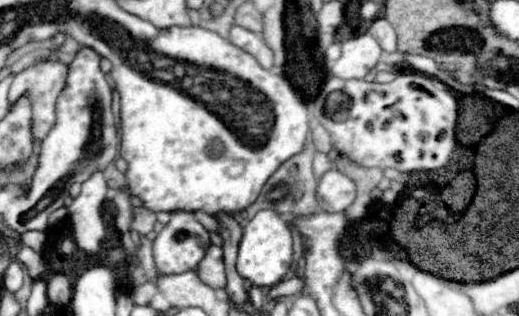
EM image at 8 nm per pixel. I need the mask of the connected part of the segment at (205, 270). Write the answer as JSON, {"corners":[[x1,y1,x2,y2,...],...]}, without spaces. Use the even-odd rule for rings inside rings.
{"corners":[[209,245,205,257,197,265,197,275,209,287,225,287,225,267,223,267,223,249,219,245]]}

